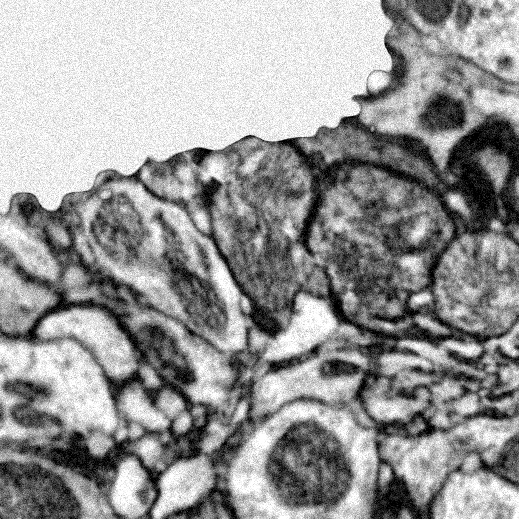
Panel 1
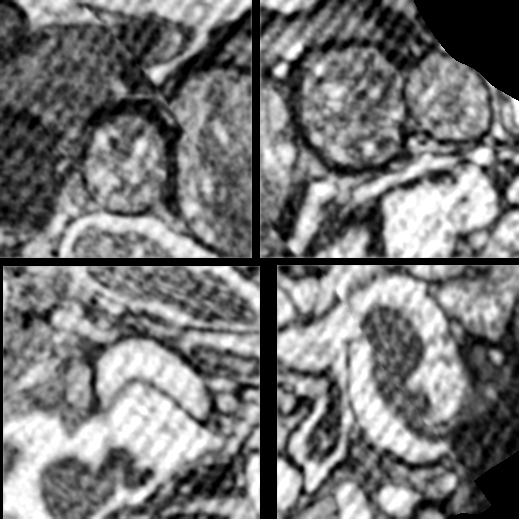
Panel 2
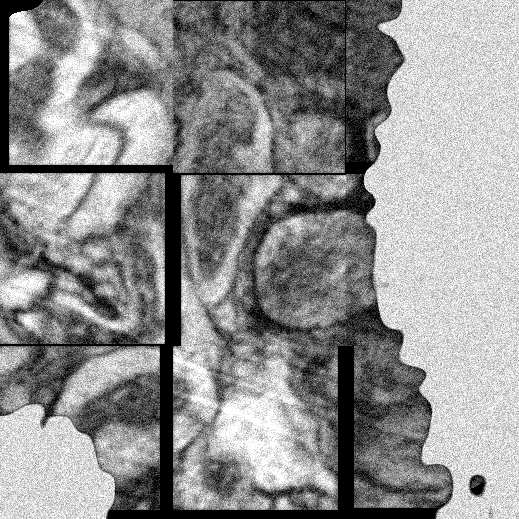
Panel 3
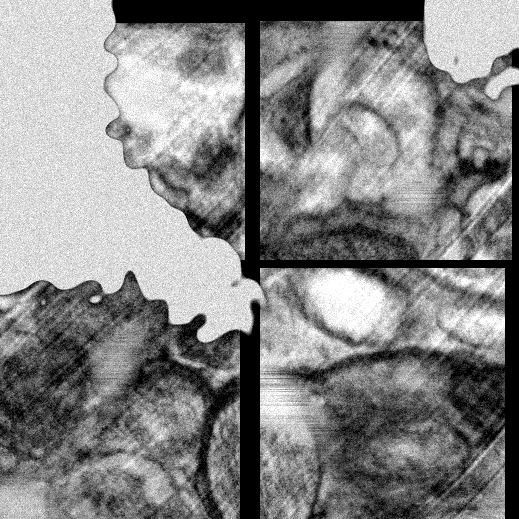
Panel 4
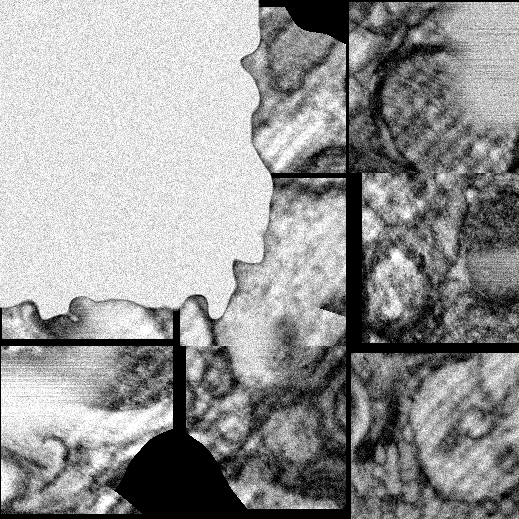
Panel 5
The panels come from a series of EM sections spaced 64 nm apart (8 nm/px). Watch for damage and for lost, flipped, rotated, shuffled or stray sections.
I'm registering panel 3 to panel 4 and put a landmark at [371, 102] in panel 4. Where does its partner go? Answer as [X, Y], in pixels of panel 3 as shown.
[125, 154]

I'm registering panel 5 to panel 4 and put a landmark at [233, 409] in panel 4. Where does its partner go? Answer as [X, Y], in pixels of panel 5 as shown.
[503, 158]

